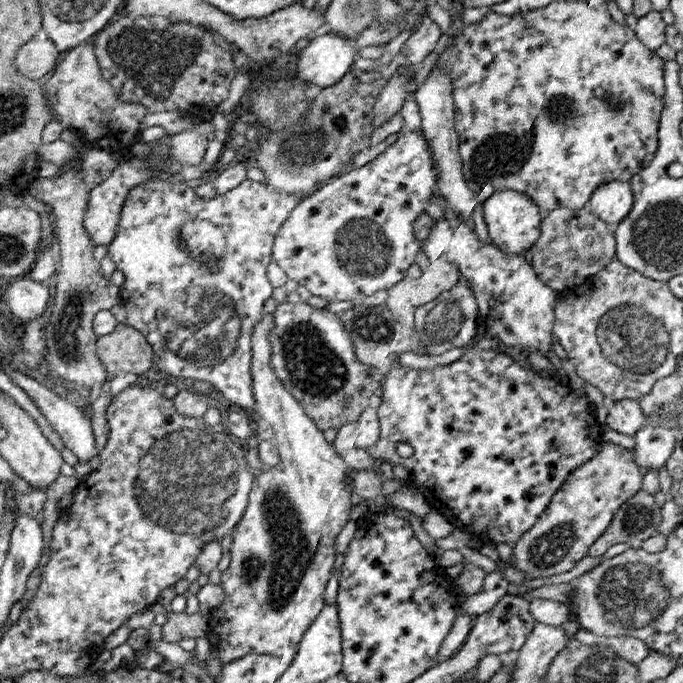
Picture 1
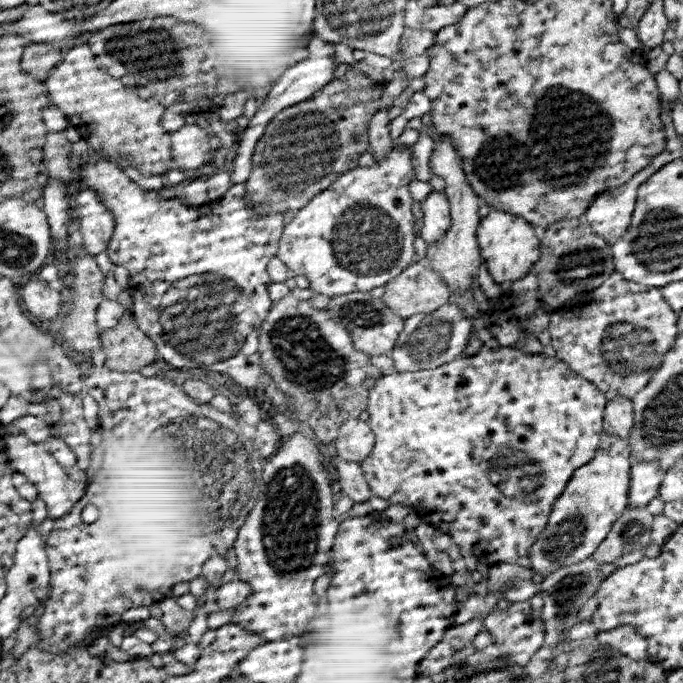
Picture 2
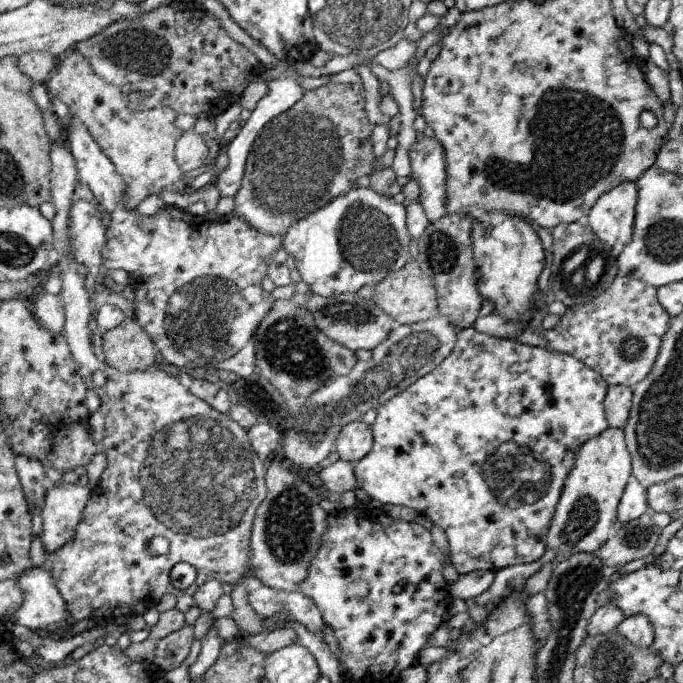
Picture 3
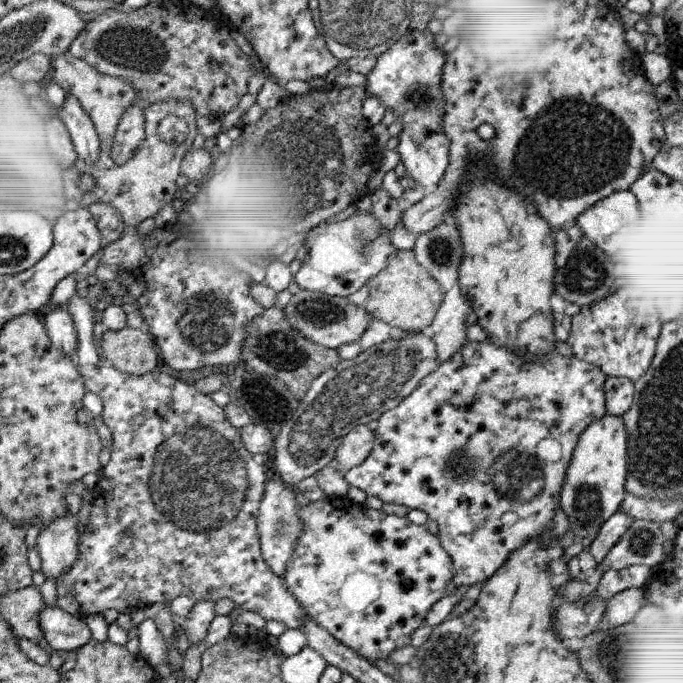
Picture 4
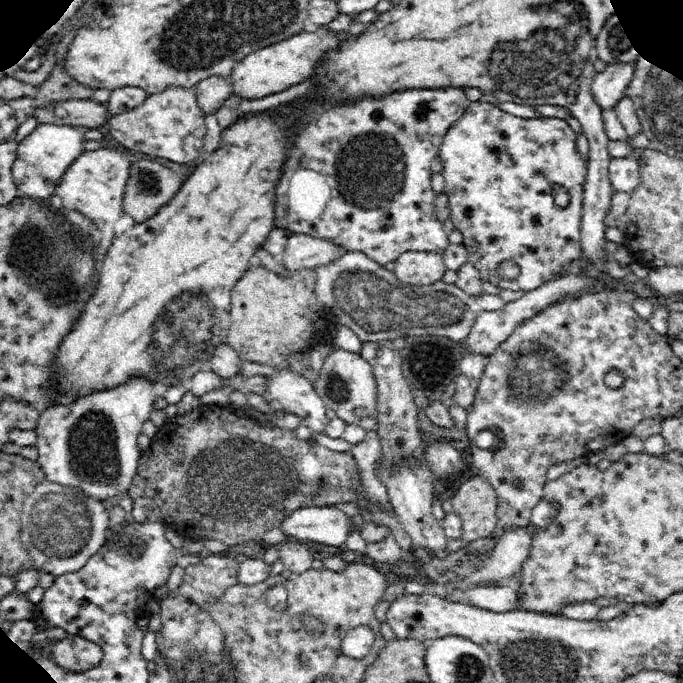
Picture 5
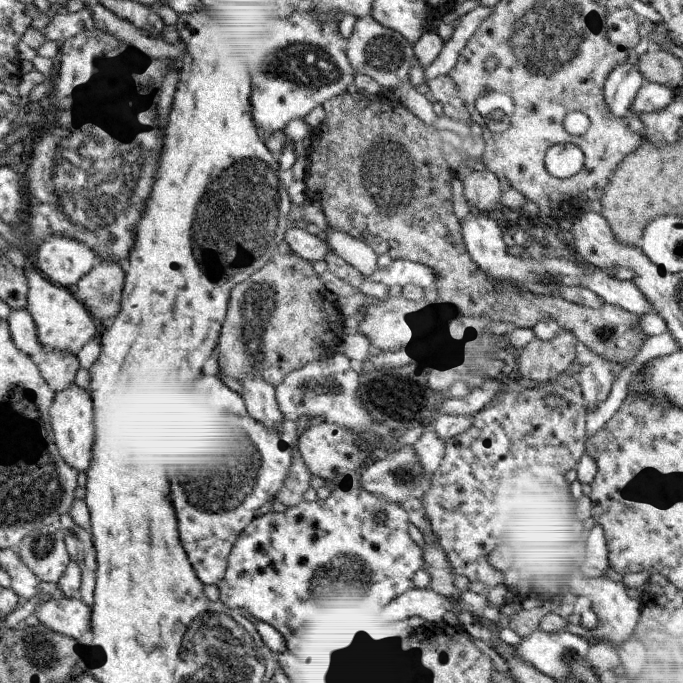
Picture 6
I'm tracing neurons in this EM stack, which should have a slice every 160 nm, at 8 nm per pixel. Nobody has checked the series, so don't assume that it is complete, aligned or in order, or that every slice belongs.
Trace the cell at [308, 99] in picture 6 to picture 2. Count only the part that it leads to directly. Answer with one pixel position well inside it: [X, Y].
[437, 210]

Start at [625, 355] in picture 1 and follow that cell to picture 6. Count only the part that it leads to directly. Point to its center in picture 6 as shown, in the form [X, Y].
[62, 325]

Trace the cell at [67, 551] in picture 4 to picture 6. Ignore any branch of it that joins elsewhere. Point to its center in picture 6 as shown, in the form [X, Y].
[617, 615]

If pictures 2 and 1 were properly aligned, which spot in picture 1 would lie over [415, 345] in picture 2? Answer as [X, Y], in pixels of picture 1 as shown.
[419, 337]

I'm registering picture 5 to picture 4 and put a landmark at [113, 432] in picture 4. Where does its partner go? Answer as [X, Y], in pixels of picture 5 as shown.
[549, 473]

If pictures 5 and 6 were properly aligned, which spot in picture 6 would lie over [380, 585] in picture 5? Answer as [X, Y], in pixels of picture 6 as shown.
[560, 229]

